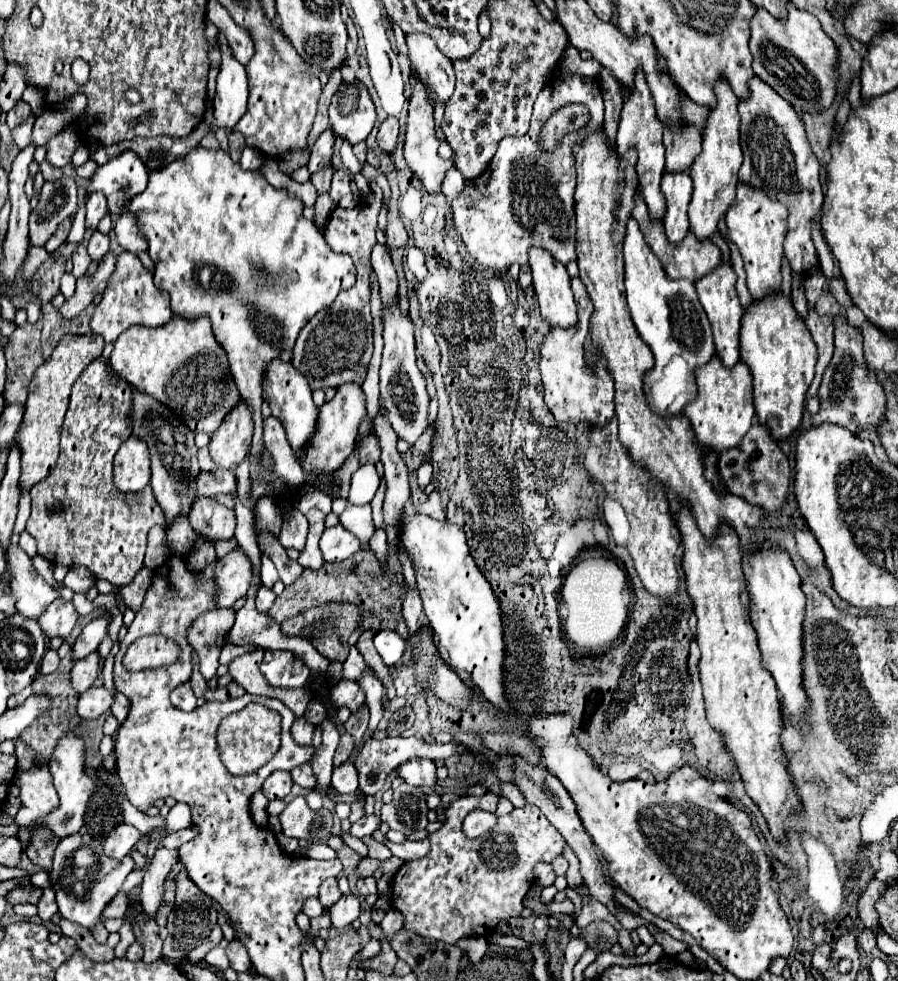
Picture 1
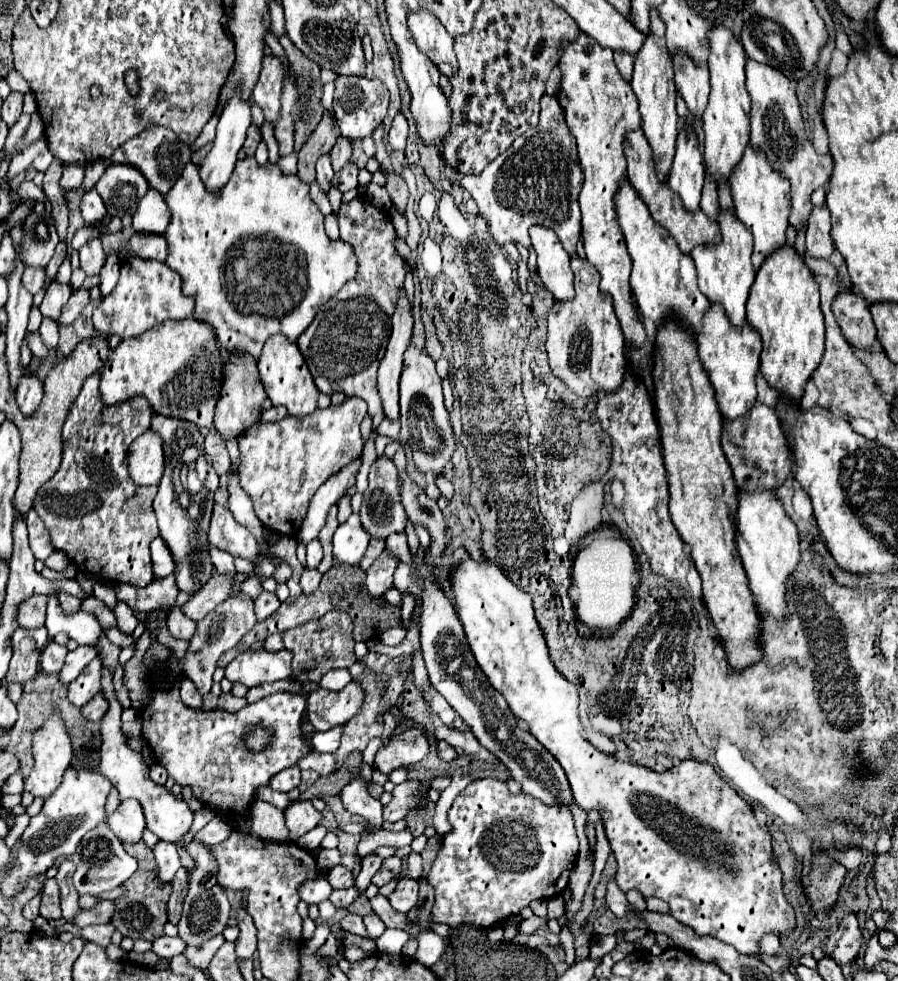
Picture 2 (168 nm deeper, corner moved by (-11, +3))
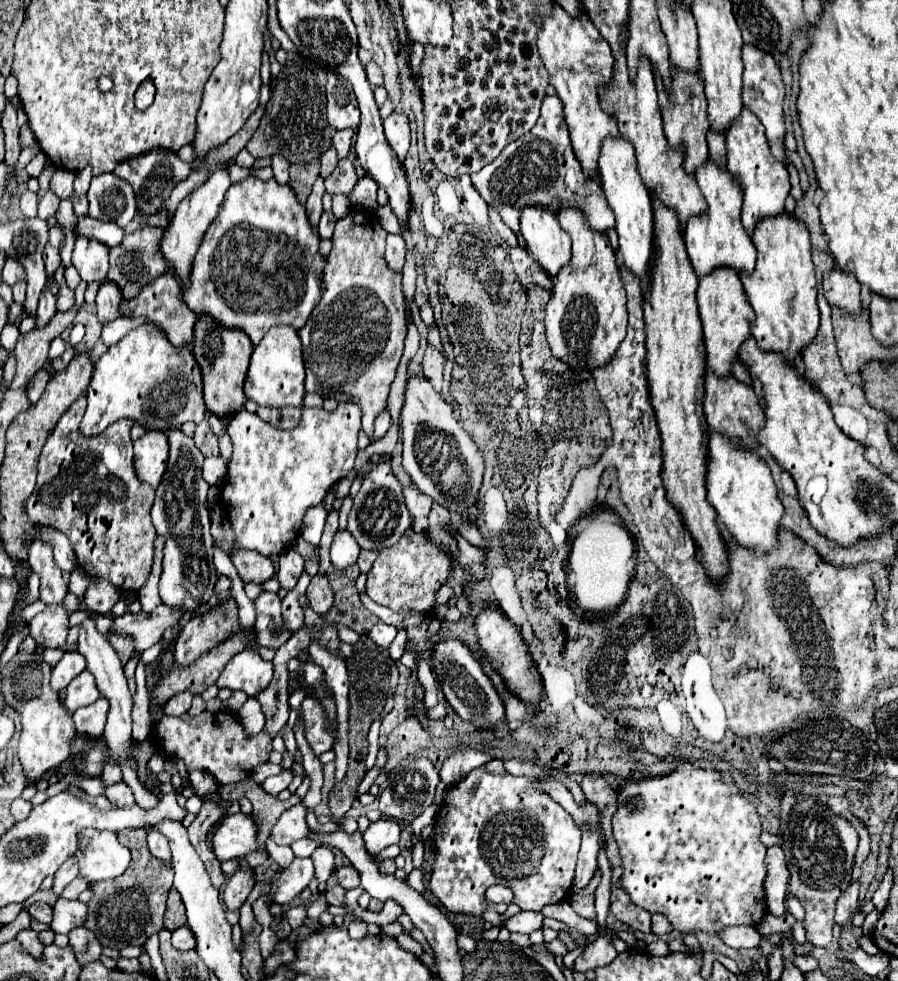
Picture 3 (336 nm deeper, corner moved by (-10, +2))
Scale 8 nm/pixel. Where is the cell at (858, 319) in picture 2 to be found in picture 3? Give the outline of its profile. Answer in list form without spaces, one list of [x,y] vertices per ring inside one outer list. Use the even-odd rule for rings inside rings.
[[[834,269],[824,275],[824,297],[832,307],[838,307],[846,313],[860,313],[862,303],[860,303],[860,283],[852,277],[846,275],[840,269]]]

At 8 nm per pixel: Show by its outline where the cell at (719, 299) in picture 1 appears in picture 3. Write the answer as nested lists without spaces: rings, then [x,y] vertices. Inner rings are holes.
[[[706,161],[696,173],[698,187],[708,203],[708,211],[702,217],[692,217],[684,231],[684,243],[698,279],[710,275],[716,269],[734,269],[738,275],[752,273],[756,265],[756,247],[752,239],[746,235],[740,223],[740,207],[742,207],[742,191],[734,179],[730,179],[726,169],[720,169],[716,163]]]

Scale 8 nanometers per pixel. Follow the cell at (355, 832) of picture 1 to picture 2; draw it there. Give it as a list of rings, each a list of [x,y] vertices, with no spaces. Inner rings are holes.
[[[409,778],[403,784],[397,784],[395,790],[391,792],[393,798],[387,806],[383,806],[383,820],[387,822],[397,822],[403,816],[407,816],[409,810],[421,808],[423,806],[423,796],[419,794],[421,786],[425,786],[425,782],[417,780],[417,778]]]

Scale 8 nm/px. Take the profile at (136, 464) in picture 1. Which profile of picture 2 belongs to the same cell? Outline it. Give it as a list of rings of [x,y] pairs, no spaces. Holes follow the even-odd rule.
[[[147,430],[129,446],[129,474],[141,486],[155,486],[163,476],[163,440]]]

